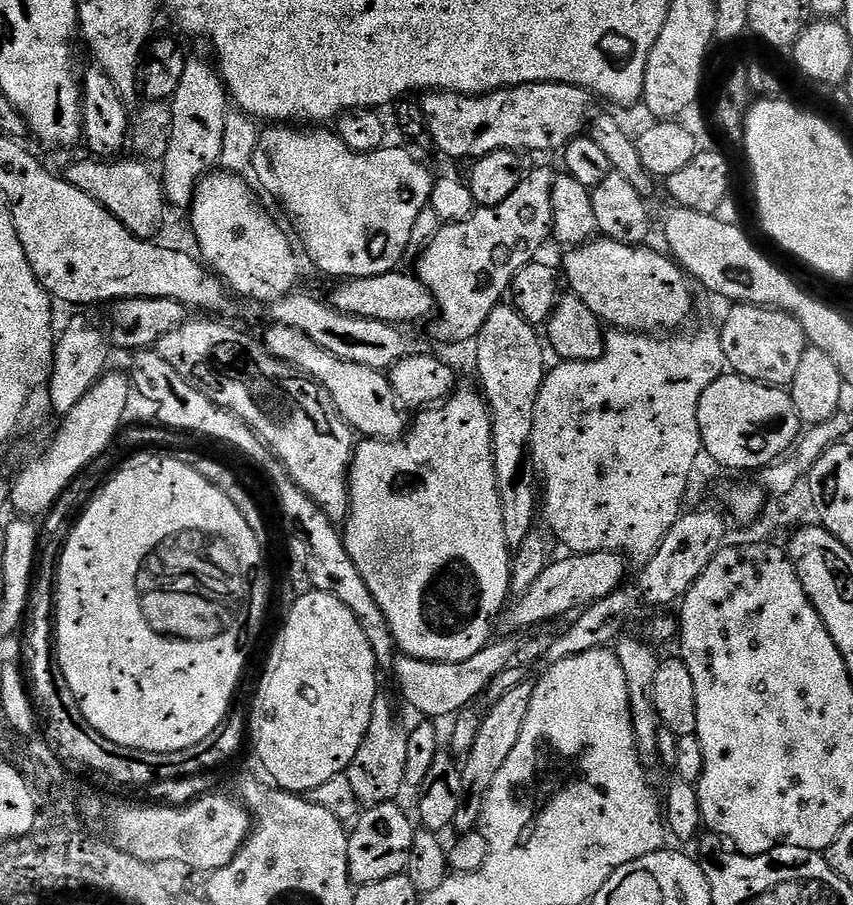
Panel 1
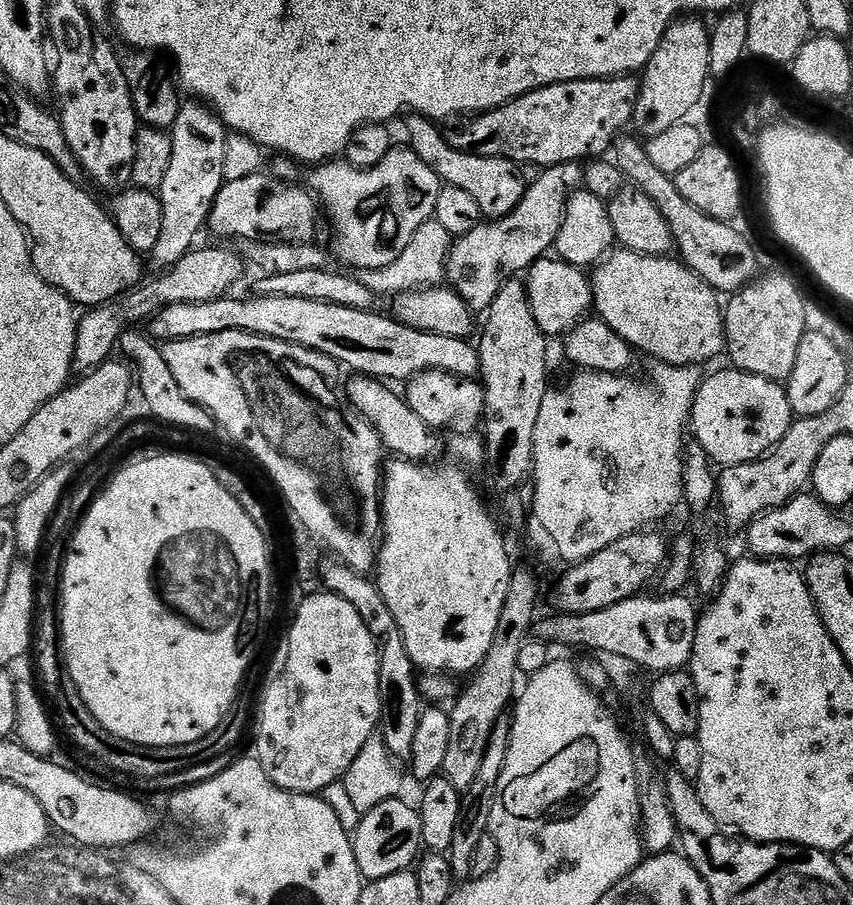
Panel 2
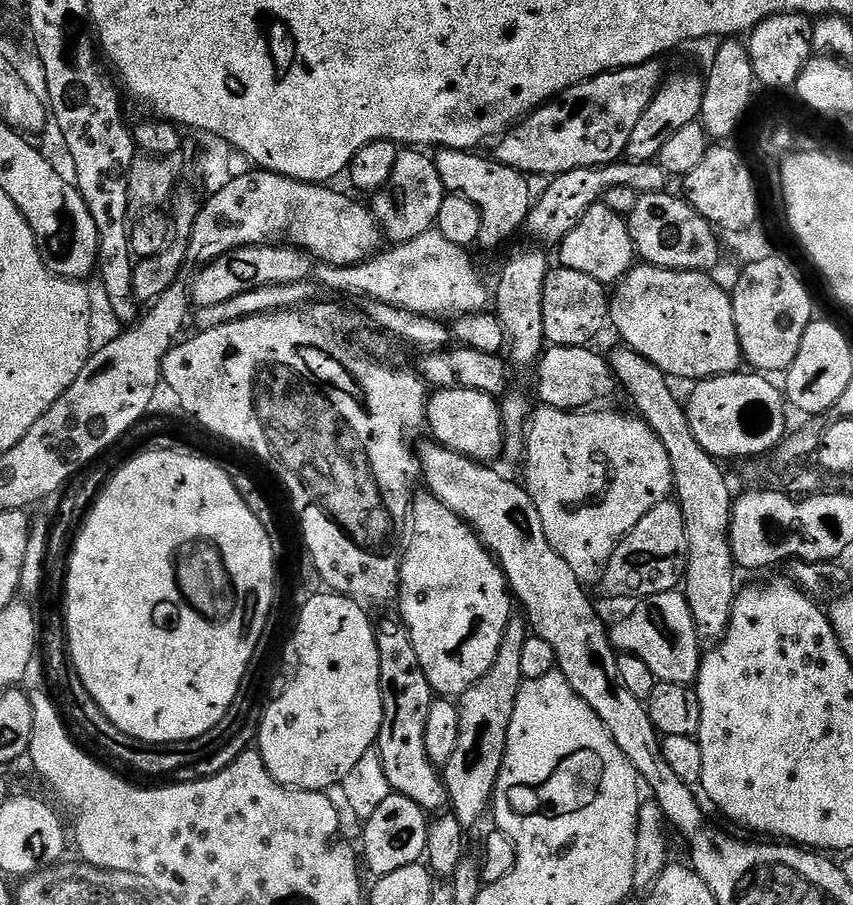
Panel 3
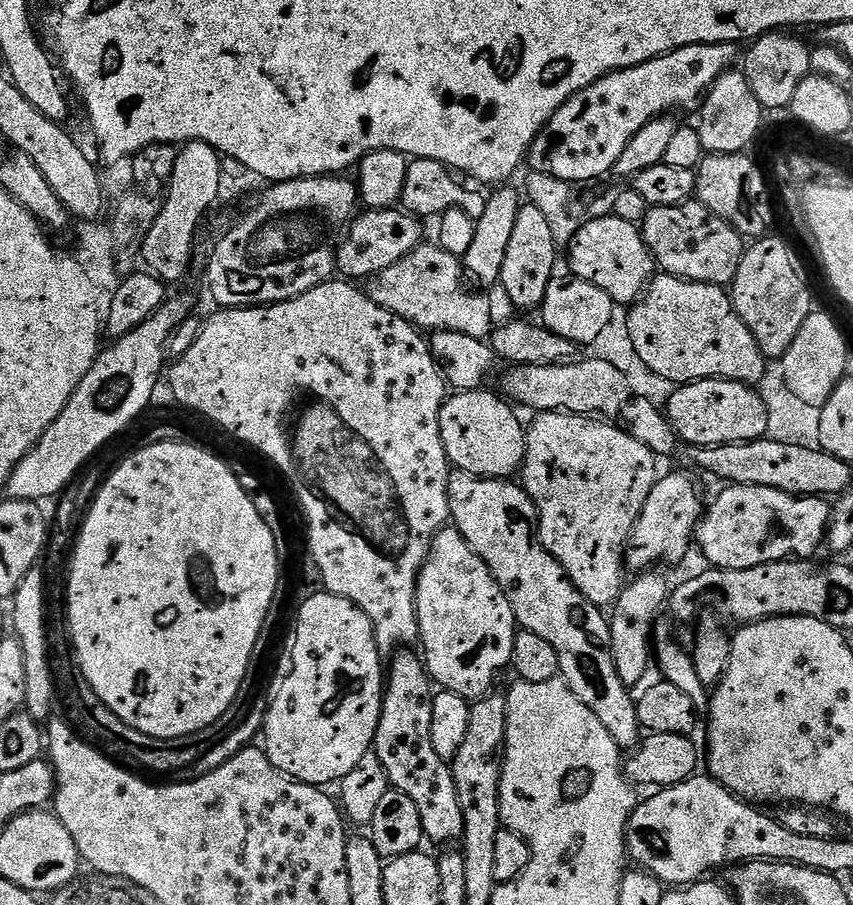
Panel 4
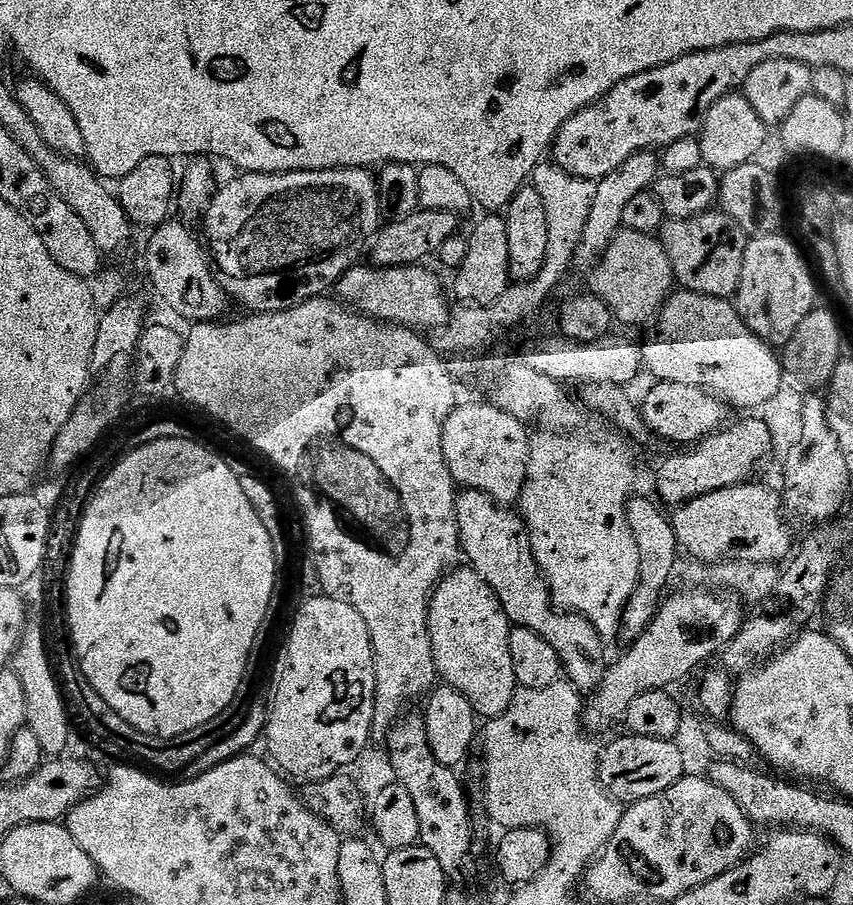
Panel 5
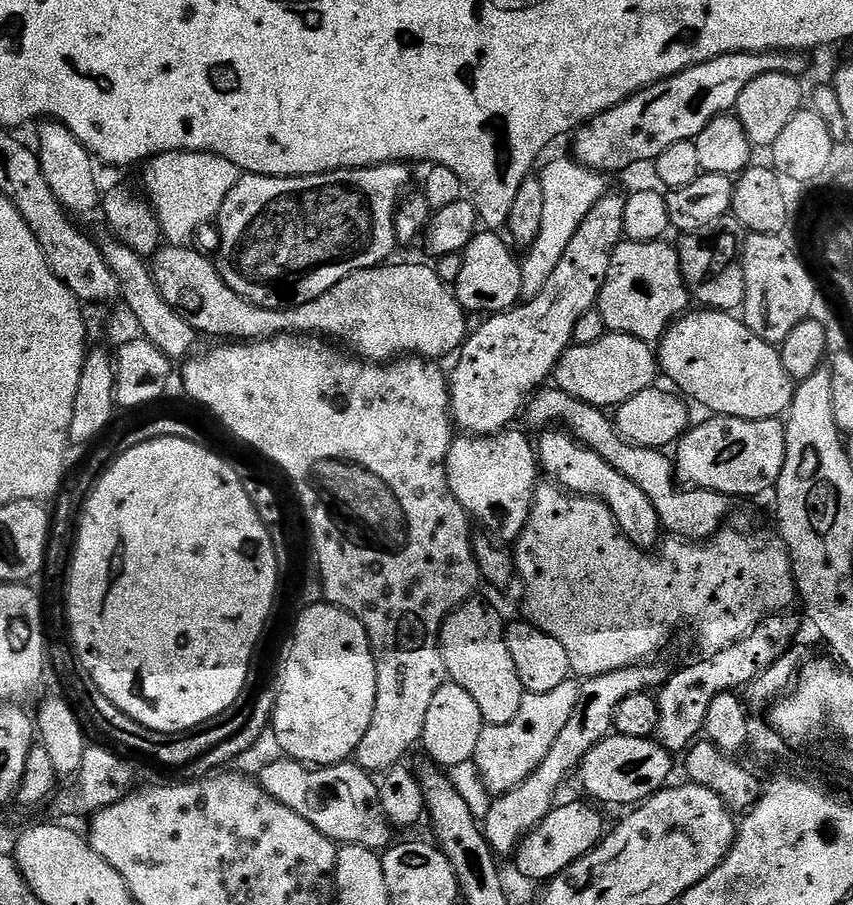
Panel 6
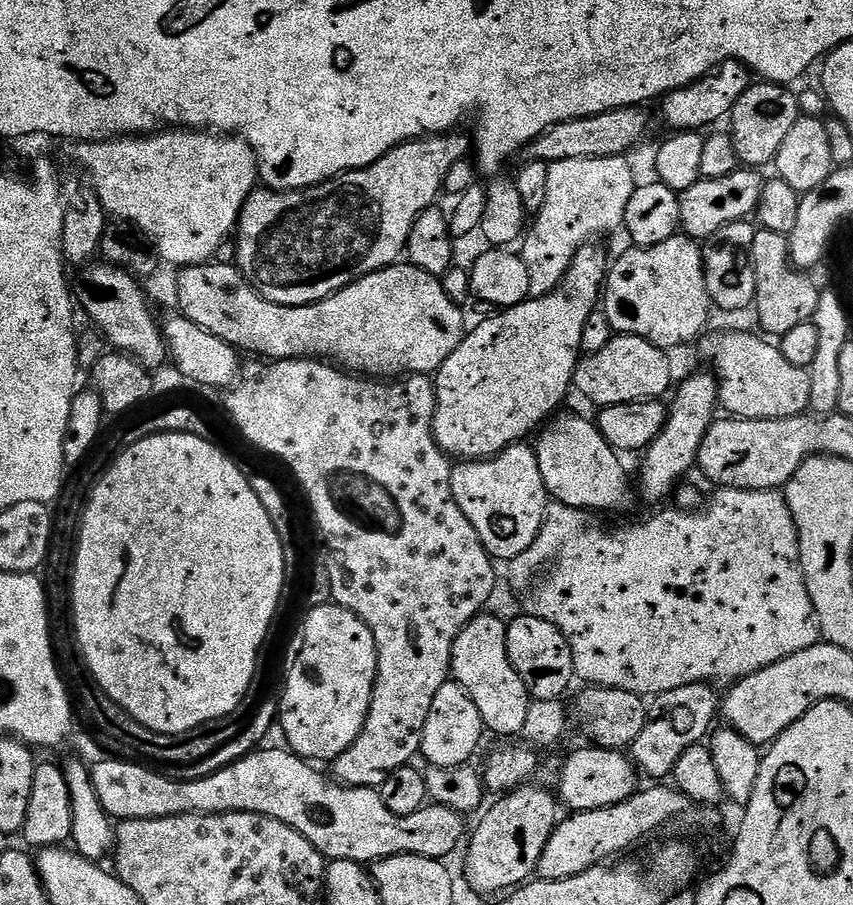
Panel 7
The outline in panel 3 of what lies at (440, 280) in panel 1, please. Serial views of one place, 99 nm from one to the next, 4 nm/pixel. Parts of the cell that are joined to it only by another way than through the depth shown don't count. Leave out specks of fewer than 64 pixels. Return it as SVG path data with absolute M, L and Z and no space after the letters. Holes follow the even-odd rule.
M621 159L615 164L606 164L602 168L579 168L563 172L561 176L551 177L546 194L535 197L532 209L528 211L526 232L537 236L552 246L559 245L561 240L578 226L582 214L590 210L590 206L601 203L606 190L614 186L626 186L637 194L646 192L663 192L669 187L670 177L661 170L659 163L651 160Z

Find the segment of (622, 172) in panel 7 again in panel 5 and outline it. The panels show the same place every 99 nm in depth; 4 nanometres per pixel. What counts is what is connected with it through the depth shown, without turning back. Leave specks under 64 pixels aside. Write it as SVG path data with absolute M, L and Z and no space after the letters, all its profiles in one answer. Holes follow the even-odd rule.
M555 162L537 164L530 177L530 184L538 190L538 195L546 206L546 226L550 233L550 240L546 245L546 262L542 262L542 270L538 270L538 274L531 280L513 283L504 291L502 298L498 298L495 304L491 305L492 323L497 329L512 328L515 324L530 319L563 280L568 267L573 267L576 247L580 245L582 230L586 226L586 218L590 216L590 206L594 202L596 181L570 174L559 168Z

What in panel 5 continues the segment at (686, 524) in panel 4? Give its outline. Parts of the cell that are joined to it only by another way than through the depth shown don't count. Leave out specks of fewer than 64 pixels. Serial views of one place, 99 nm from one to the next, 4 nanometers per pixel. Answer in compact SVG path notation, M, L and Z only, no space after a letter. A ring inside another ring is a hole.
M754 418L731 424L683 450L673 451L676 453L657 470L655 495L665 505L689 504L694 498L705 496L714 490L732 488L735 484L747 484L755 477L752 475L755 474L756 467L768 455L773 455L770 430L767 429L766 422Z

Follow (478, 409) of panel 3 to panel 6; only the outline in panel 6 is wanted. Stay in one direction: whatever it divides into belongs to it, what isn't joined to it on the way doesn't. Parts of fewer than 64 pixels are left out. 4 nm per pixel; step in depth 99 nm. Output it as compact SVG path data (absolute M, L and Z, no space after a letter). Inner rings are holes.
M516 430L496 432L492 436L460 434L453 439L448 451L448 485L454 498L458 498L460 505L468 511L469 517L480 516L481 522L493 532L491 535L500 542L508 542L504 540L515 542L520 539L526 522L530 518L538 481L541 479L539 476L542 476L542 467L533 441L528 441L520 432L512 431Z

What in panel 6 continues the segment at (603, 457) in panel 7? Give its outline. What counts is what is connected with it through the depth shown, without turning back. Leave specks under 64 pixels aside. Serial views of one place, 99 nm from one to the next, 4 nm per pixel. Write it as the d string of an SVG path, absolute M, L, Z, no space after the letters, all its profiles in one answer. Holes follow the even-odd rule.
M545 429L536 444L537 457L543 471L560 486L575 495L595 496L603 500L613 514L624 534L643 548L655 547L662 536L660 515L654 504L640 486L634 484L620 471L602 458L592 448L576 439L567 429ZM661 532L661 534L660 534Z

